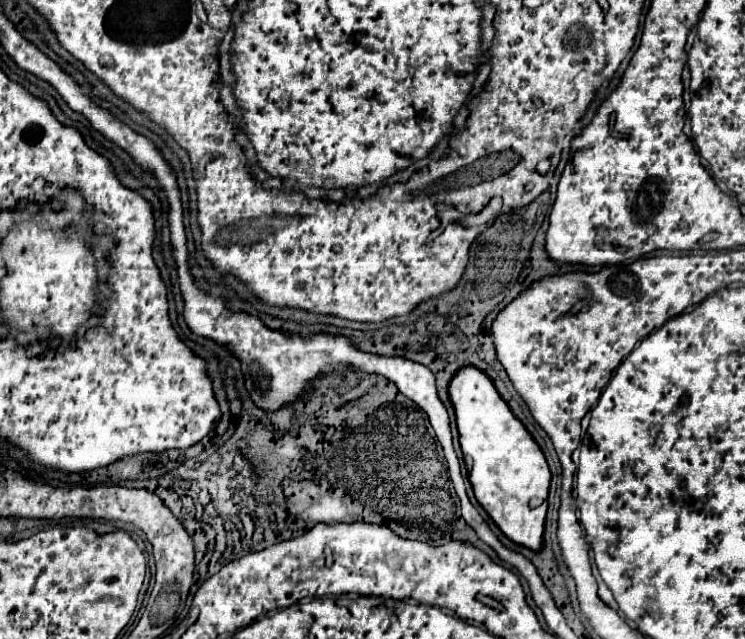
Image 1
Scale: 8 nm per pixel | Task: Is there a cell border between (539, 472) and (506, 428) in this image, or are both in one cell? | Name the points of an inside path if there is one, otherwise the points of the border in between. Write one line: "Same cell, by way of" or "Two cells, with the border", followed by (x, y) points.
Same cell, by way of (507, 456)

